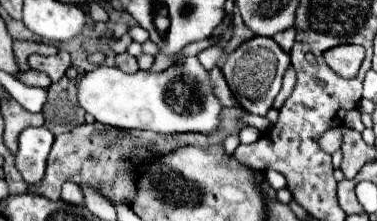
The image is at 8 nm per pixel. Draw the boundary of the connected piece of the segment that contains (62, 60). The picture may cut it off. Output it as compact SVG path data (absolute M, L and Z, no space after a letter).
M58 51L56 55L50 55L50 57L30 55L28 65L30 65L30 69L44 71L52 81L60 81L64 77L66 69L70 67L70 55L64 51Z

